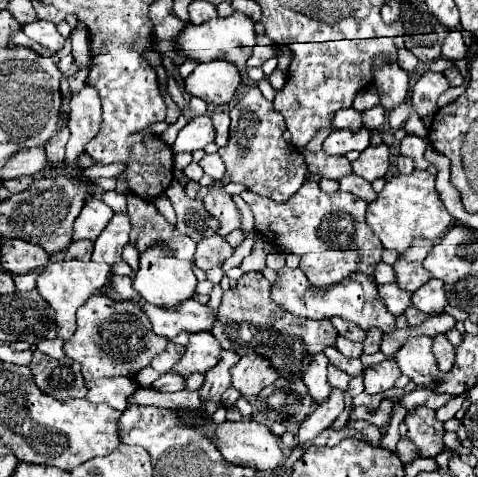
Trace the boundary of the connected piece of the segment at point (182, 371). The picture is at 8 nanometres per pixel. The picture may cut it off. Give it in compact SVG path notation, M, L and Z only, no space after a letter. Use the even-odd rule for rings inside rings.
M212 332L192 334L182 360L172 368L172 372L182 378L188 378L196 372L204 374L220 362L220 352L222 346Z

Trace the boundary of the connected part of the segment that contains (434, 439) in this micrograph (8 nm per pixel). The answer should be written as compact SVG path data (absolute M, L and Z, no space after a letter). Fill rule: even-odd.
M420 406L414 414L404 418L408 426L408 438L418 448L416 458L436 458L444 446L444 426L436 420L434 410Z

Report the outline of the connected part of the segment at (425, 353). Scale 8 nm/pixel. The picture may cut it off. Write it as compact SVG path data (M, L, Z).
M410 338L394 356L402 374L406 374L418 388L428 388L436 384L434 376L440 376L440 370L432 354L432 338Z

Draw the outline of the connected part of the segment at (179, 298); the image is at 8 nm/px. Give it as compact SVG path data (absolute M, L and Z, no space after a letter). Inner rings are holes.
M154 244L148 252L140 254L140 268L134 276L134 290L146 302L160 306L160 308L166 308L166 310L174 310L182 302L190 300L196 294L196 284L198 284L198 278L192 272L190 260L176 260L168 246Z

